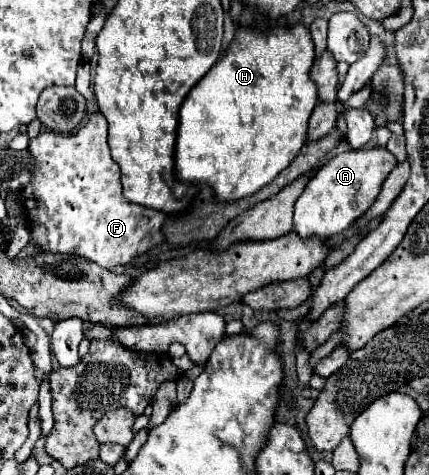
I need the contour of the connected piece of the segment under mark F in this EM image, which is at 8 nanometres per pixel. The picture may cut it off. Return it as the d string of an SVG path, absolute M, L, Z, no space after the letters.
M99 111L91 113L87 123L75 133L39 133L35 139L29 141L27 151L33 157L33 169L31 181L19 191L19 199L27 213L27 225L31 229L29 243L39 247L43 253L65 251L67 255L85 257L101 267L117 267L165 243L161 231L165 215L153 209L143 209L125 199L121 191L121 171L111 159L107 147L107 119Z

